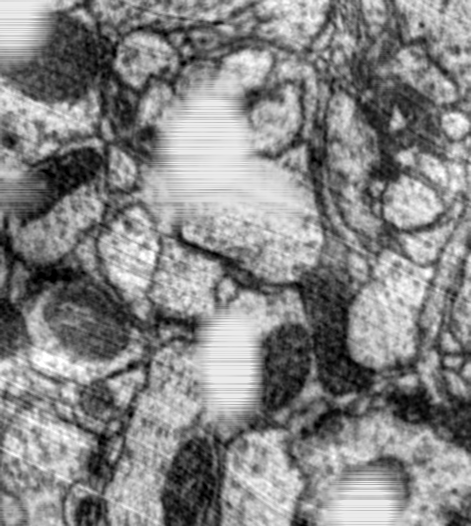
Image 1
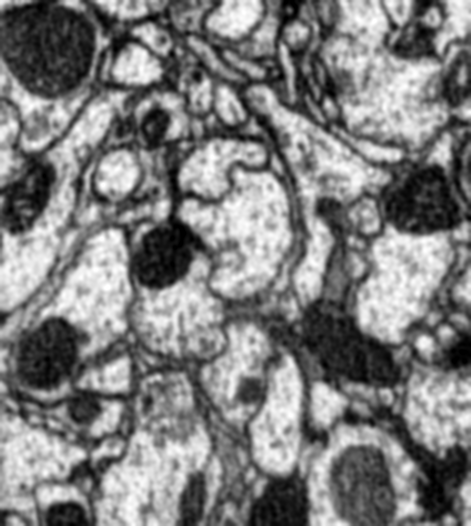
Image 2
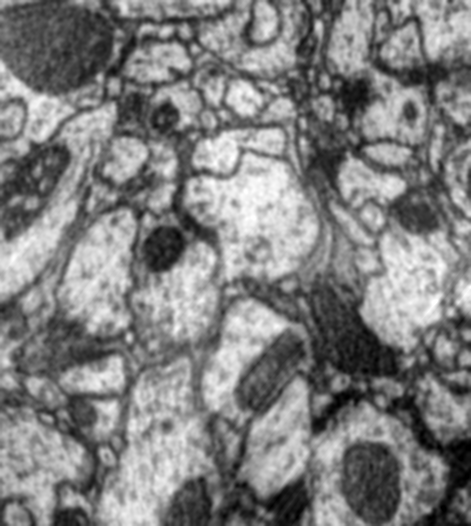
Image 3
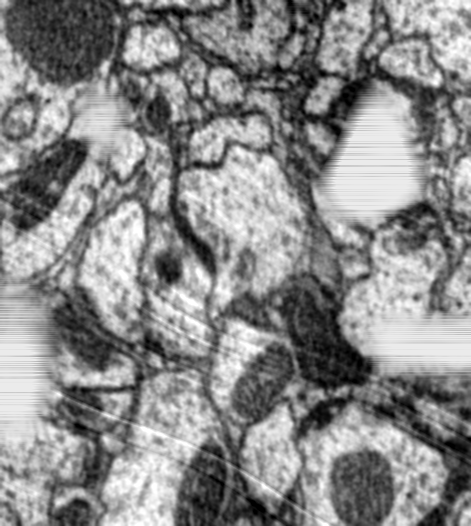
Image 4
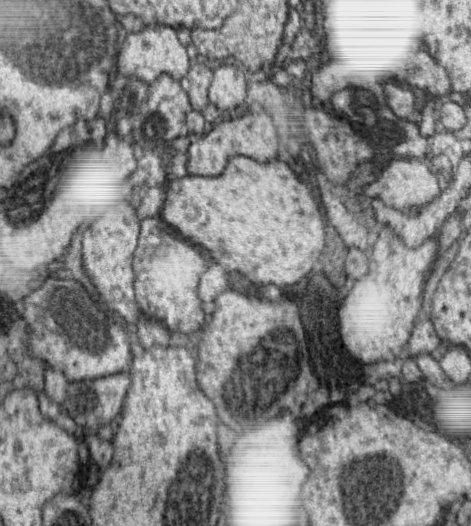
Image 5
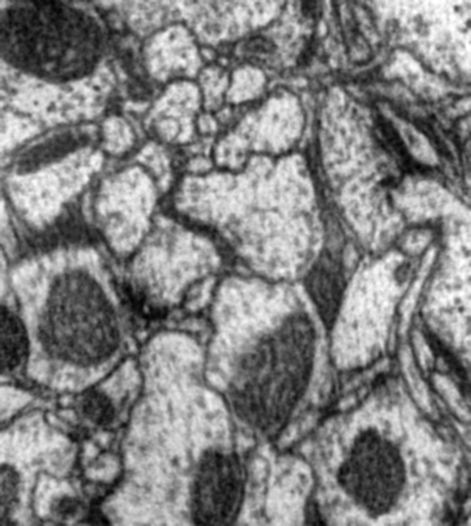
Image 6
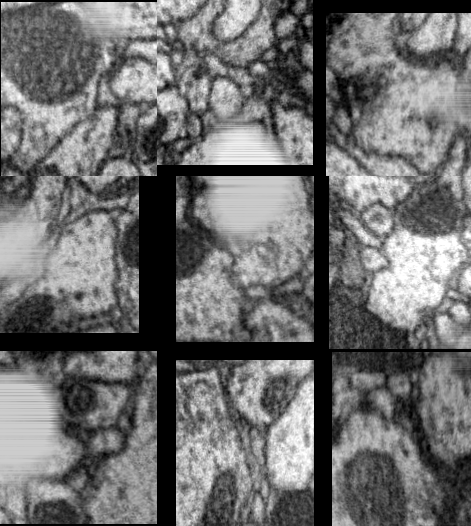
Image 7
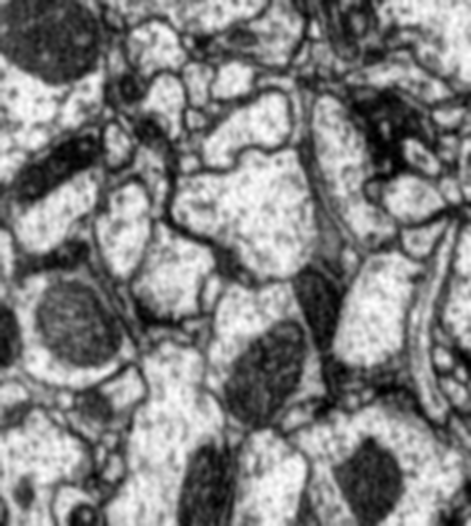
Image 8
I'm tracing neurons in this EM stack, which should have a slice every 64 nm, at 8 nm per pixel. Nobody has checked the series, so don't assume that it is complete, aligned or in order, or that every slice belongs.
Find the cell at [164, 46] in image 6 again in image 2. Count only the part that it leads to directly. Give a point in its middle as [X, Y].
[134, 66]

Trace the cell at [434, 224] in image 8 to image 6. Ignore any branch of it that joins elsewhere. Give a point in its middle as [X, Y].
[414, 241]

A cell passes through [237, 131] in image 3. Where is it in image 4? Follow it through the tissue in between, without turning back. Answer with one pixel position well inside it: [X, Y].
[207, 146]

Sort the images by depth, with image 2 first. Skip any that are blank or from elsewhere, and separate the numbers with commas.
2, 7, 3, 4, 5, 1, 8, 6

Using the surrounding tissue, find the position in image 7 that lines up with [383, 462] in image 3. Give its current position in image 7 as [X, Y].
[389, 477]

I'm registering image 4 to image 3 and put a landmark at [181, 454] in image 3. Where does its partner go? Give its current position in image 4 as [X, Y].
[197, 432]

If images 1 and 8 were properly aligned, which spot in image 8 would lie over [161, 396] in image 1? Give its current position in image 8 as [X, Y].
[158, 408]

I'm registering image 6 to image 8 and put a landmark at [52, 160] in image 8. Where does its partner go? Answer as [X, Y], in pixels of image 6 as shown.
[44, 145]

